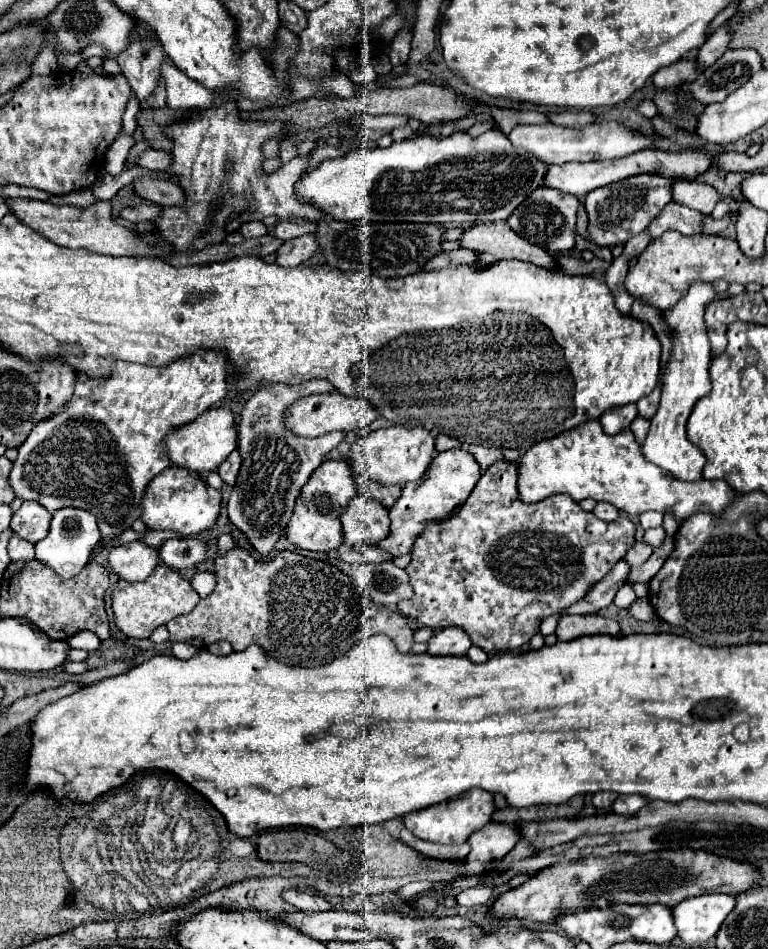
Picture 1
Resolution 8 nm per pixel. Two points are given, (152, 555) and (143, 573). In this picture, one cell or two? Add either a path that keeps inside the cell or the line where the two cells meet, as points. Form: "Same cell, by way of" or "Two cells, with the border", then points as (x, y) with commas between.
Same cell, by way of (146, 564)

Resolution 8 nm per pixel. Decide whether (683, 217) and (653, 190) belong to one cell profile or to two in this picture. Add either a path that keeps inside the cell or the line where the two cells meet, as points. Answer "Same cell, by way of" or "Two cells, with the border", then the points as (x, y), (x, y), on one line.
Two cells, with the border (645, 231), (650, 222), (655, 217), (658, 217), (658, 214), (661, 214), (662, 210), (673, 201)

